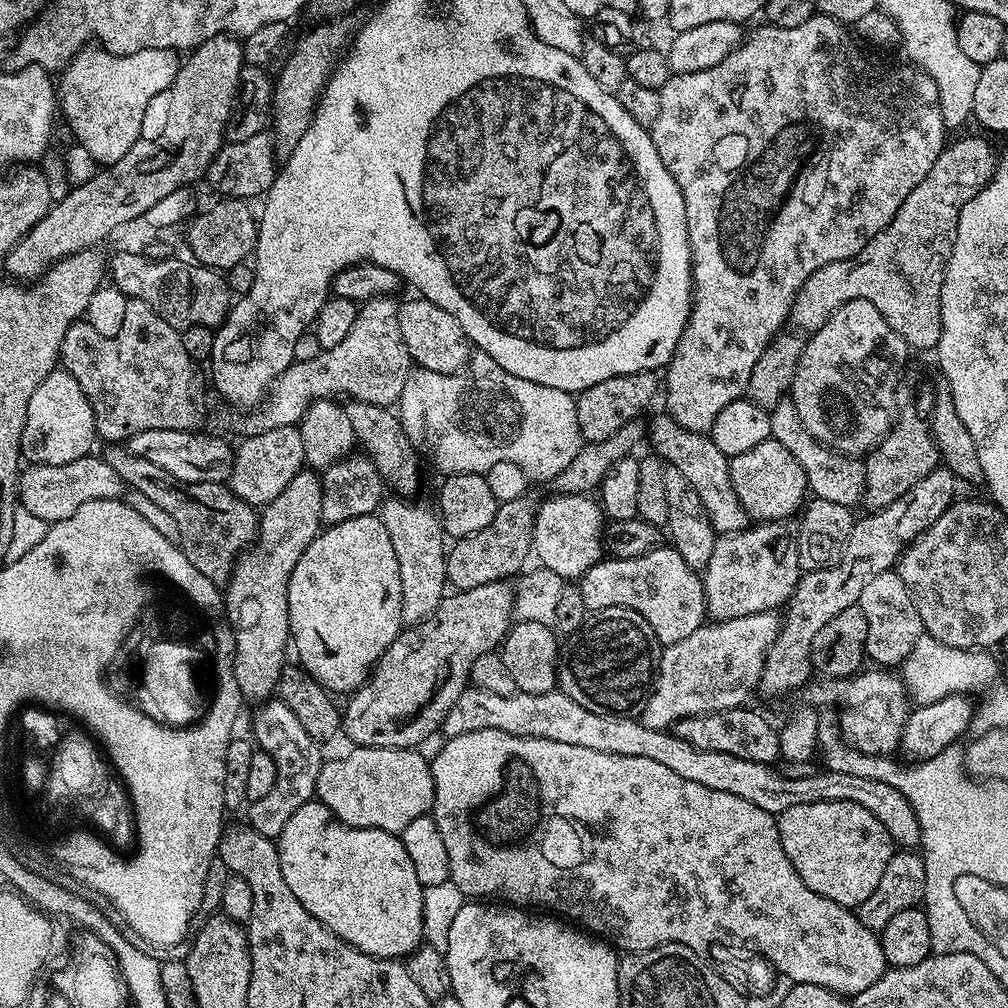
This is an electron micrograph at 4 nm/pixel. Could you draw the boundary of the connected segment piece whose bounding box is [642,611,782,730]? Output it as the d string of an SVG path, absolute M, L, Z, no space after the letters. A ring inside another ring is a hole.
M779 611L705 622L682 642L667 645L658 656L658 675L642 713L647 728L671 729L679 720L738 708L757 689L764 653L782 623Z

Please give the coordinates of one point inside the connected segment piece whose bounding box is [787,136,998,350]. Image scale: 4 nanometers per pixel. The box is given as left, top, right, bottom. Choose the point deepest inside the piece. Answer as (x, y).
(900, 271)

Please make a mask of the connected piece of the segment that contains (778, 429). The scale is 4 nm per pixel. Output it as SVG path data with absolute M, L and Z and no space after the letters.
M791 398L780 400L768 412L768 417L772 431L771 439L782 442L782 446L786 446L786 450L790 450L790 454L794 454L798 466L802 466L802 470L808 479L809 493L815 499L838 502L838 506L846 506L847 508L852 508L856 504L859 505L863 501L863 463L853 463L851 459L841 456L839 452L834 452L822 442L818 442L818 438L814 434L810 434L810 430L806 430L806 426L802 426L802 418L798 418L798 410Z

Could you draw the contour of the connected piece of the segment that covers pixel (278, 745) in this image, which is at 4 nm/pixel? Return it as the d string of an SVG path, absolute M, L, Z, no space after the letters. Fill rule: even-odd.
M269 698L257 708L260 709L252 720L253 734L251 735L259 751L270 754L270 758L274 758L274 770L278 770L278 778L274 778L274 786L264 797L251 801L247 805L246 824L258 834L275 840L282 834L286 822L290 822L290 817L315 797L322 763L321 745L312 740L310 734L306 734L305 727L298 722L297 715L290 710L290 706L284 700Z

